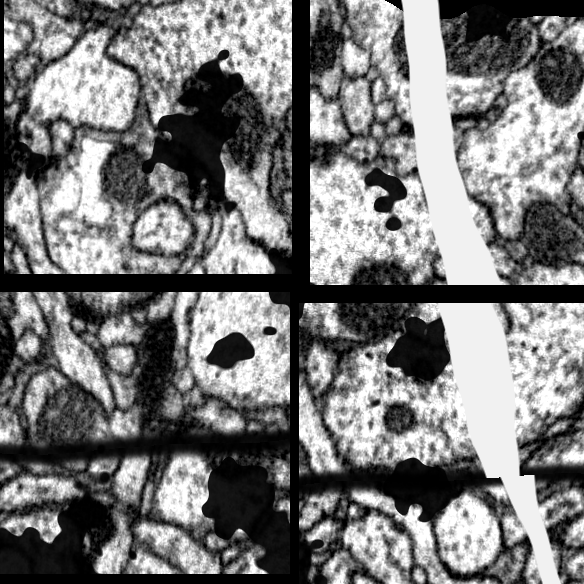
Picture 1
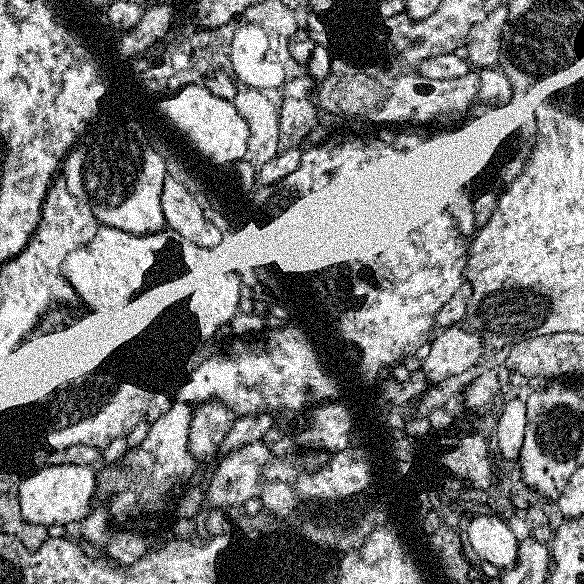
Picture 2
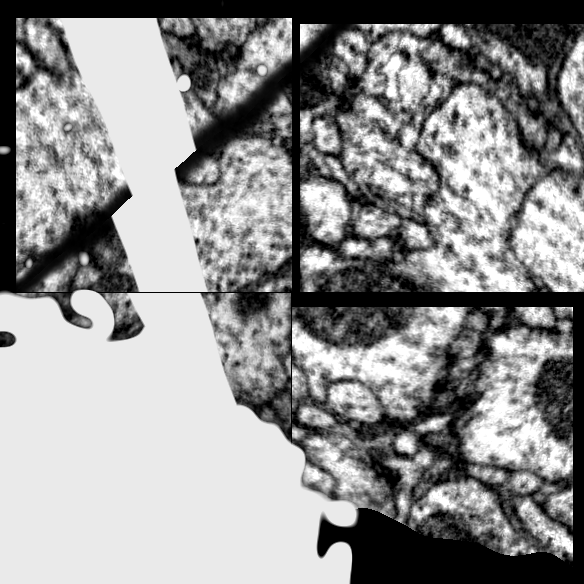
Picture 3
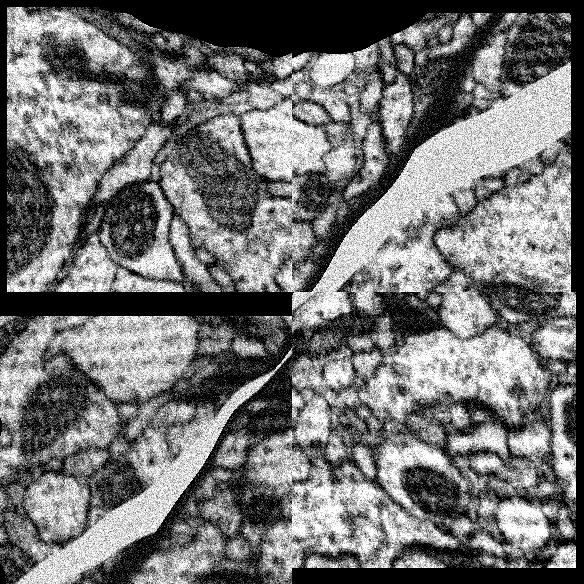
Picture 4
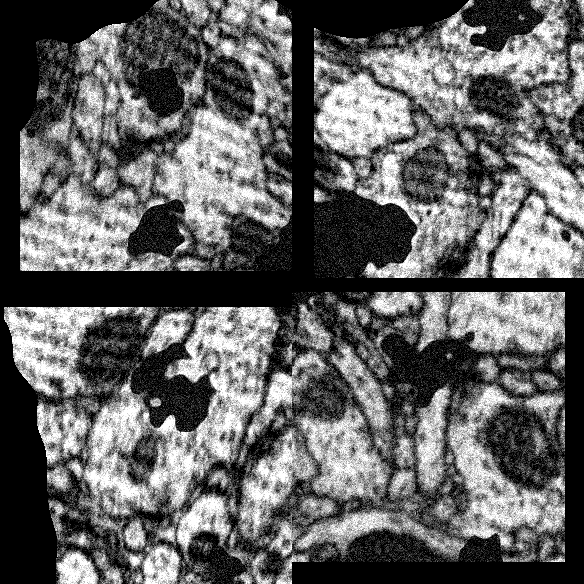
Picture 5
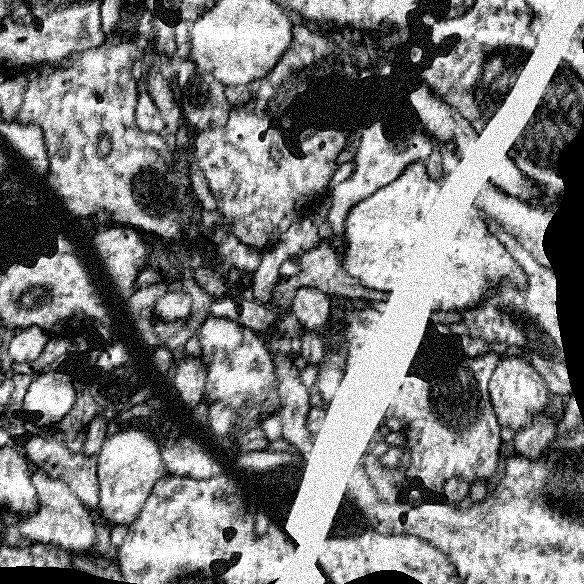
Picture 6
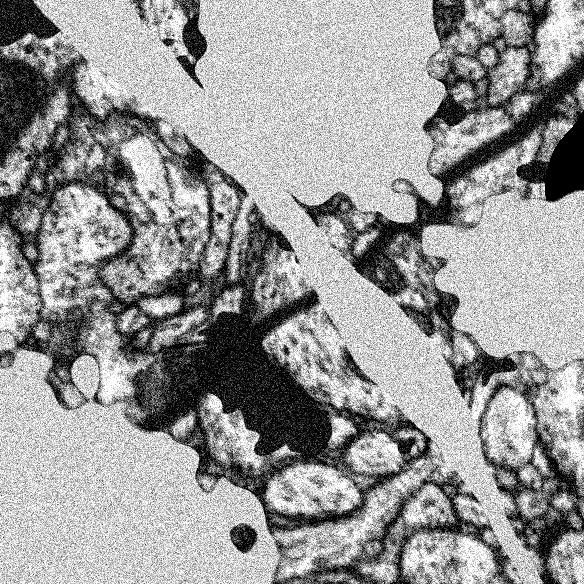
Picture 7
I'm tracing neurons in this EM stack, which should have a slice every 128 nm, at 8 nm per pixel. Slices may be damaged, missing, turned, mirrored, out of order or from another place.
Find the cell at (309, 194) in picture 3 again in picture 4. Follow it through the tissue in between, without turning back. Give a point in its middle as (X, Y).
(339, 375)

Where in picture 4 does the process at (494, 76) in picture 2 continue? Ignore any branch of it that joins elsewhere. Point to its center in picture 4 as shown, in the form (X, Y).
(485, 98)

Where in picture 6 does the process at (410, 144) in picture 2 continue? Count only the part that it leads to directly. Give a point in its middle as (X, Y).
(10, 94)

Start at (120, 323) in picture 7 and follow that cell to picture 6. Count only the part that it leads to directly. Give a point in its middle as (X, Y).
(311, 307)

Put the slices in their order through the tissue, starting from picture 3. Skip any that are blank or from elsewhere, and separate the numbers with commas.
3, 7, 1, 5, 6, 4, 2

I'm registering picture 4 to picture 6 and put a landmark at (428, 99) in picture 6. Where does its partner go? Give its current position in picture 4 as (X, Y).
(103, 196)

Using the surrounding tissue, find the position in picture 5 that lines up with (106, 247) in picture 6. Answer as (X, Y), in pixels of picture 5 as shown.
(232, 322)

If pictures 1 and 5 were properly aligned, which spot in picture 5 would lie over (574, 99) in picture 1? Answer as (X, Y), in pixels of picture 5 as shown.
(248, 109)

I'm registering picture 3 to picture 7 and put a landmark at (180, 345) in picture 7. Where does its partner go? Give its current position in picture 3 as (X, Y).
(362, 264)

